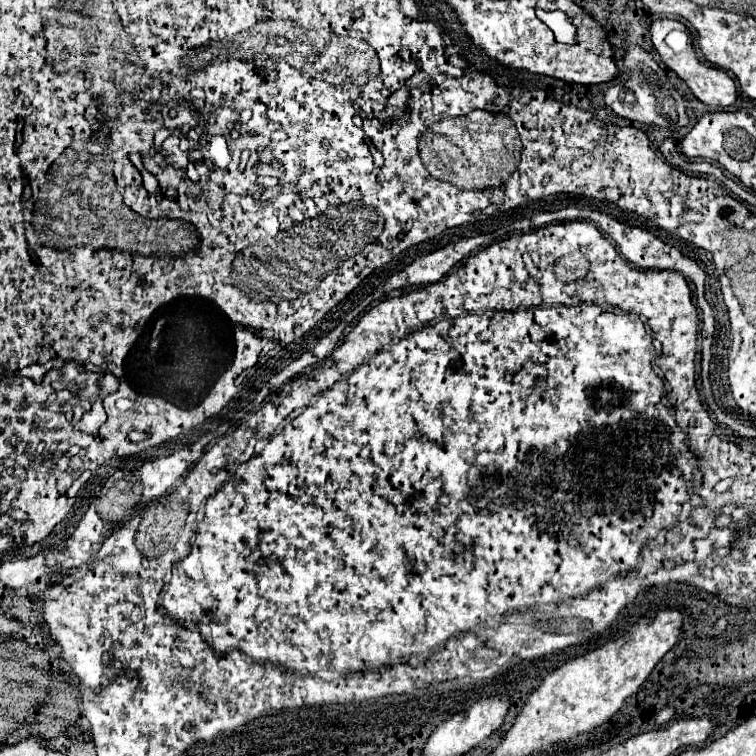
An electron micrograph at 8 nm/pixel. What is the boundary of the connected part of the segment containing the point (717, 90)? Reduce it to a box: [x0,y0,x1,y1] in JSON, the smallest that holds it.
[651,18,737,108]

